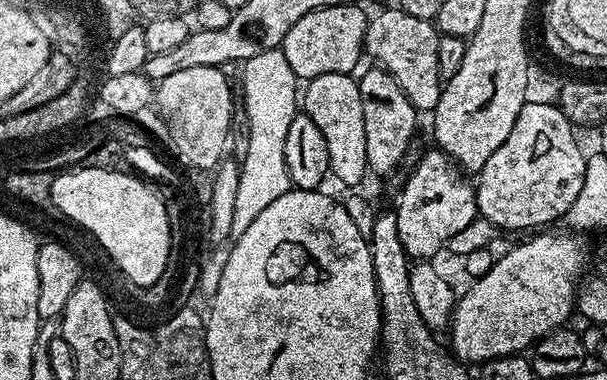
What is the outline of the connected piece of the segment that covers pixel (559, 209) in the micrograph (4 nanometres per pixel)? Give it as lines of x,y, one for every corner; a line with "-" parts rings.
526,102
515,126
511,126
511,134
507,134
507,142
487,158
476,177
480,219
494,224
497,230
541,230
552,225
552,220
560,221
583,187
587,156
581,153
576,134
556,103

